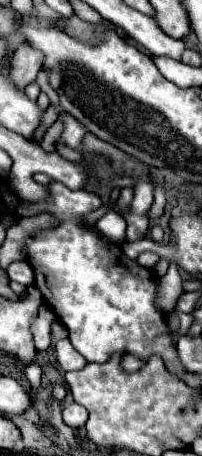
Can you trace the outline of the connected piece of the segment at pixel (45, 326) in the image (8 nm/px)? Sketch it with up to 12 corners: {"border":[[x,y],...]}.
{"border":[[42,305],[34,319],[34,343],[46,351],[52,343],[50,325],[54,313]]}

